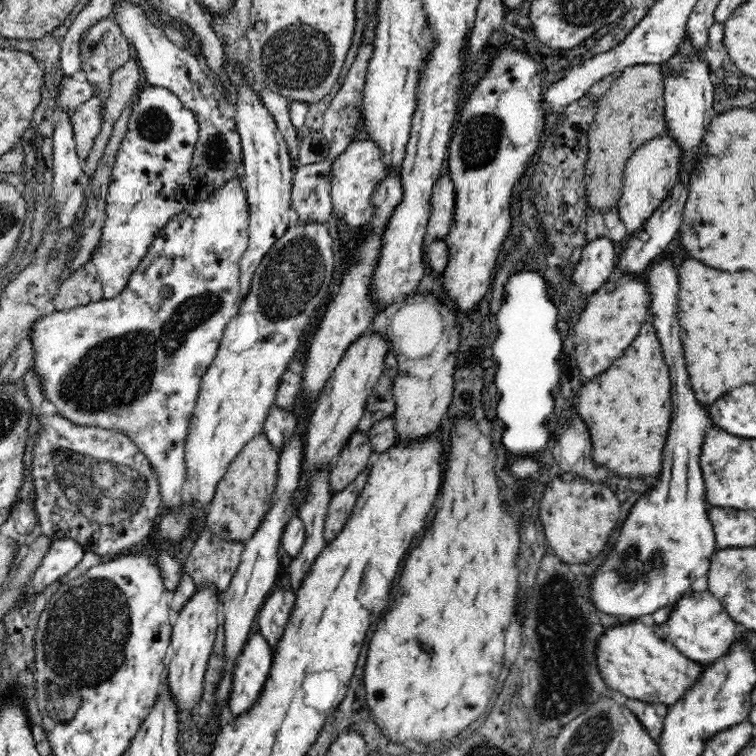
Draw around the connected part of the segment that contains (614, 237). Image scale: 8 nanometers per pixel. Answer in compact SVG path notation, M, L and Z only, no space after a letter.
M612 206L610 210L590 209L587 218L587 229L585 232L585 242L592 242L596 238L609 238L612 242L620 242L624 240L629 230L620 220L619 212L616 206Z

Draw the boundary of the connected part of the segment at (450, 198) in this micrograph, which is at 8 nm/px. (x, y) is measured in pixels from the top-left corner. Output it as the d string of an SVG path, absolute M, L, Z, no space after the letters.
M447 171L436 180L432 188L432 214L426 224L426 233L438 239L444 239L452 228L454 218L455 192Z

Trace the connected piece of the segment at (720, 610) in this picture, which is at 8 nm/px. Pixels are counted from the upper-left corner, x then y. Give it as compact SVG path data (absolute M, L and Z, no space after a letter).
M689 590L674 603L670 617L664 625L670 642L690 660L708 666L730 652L732 642L739 636L737 622L732 619L722 603L708 590Z

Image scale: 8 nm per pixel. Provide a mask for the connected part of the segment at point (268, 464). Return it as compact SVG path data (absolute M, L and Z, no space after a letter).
M262 432L254 436L235 456L228 472L217 484L214 498L208 506L207 529L222 540L242 542L258 530L266 512L272 506L272 496L278 482L279 451L276 450Z

